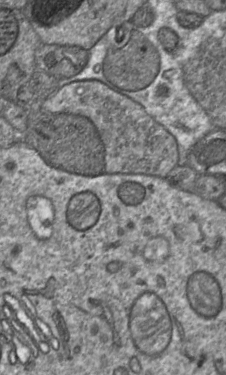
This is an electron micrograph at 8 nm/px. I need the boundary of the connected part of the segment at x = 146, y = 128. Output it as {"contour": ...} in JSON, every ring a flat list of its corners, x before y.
{"contour":[[98,80,75,81,58,88,44,100,40,111,28,112,27,128,24,134,21,135,21,139,38,151,42,158,50,165,87,176,98,176,103,173,133,173,166,178,169,172,178,165,178,147,175,138,161,124,148,115,143,106]]}

